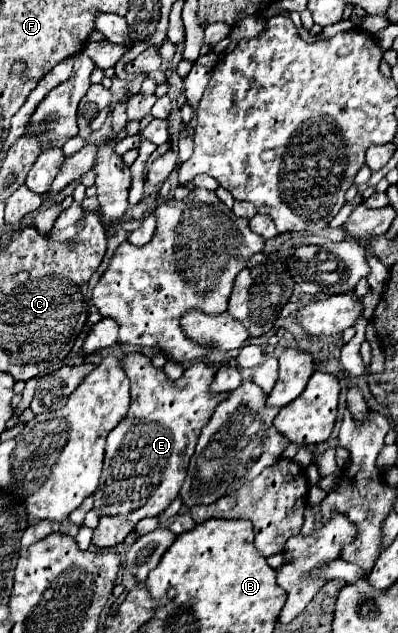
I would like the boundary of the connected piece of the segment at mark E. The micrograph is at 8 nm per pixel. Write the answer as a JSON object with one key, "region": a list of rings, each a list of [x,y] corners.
{"region":[[[141,353],[125,355],[121,359],[121,365],[131,381],[131,403],[129,403],[129,413],[107,435],[101,483],[99,483],[97,491],[93,493],[95,509],[111,509],[111,515],[99,517],[99,525],[93,531],[93,545],[97,545],[97,547],[115,547],[117,543],[121,543],[127,537],[127,533],[133,531],[137,521],[141,521],[143,517],[161,515],[169,507],[169,503],[179,495],[179,489],[185,481],[187,465],[195,451],[203,425],[207,425],[217,403],[225,397],[225,393],[219,393],[219,395],[207,393],[207,389],[211,385],[211,377],[215,375],[215,367],[211,363],[195,363],[191,367],[187,367],[185,373],[177,381],[167,379],[165,371],[153,367],[149,357],[145,357]]]}

